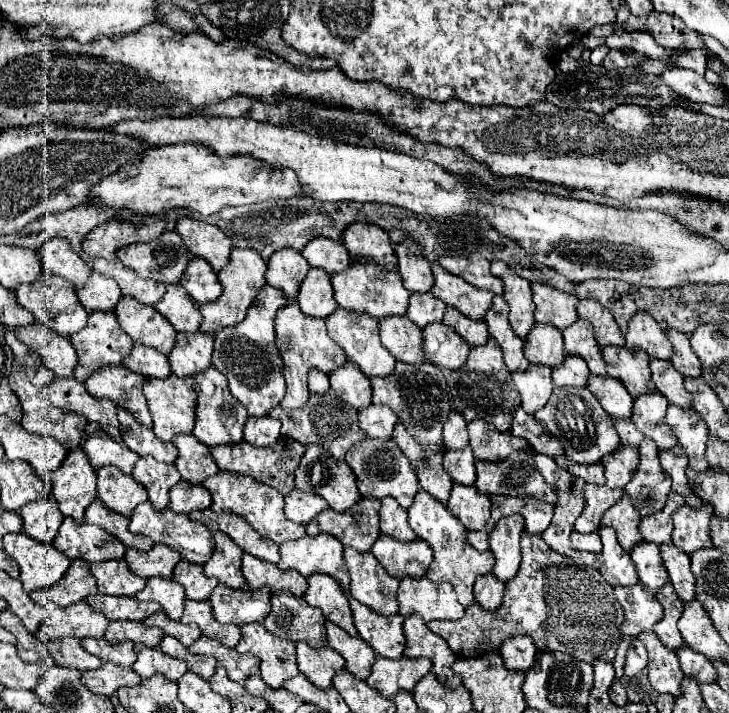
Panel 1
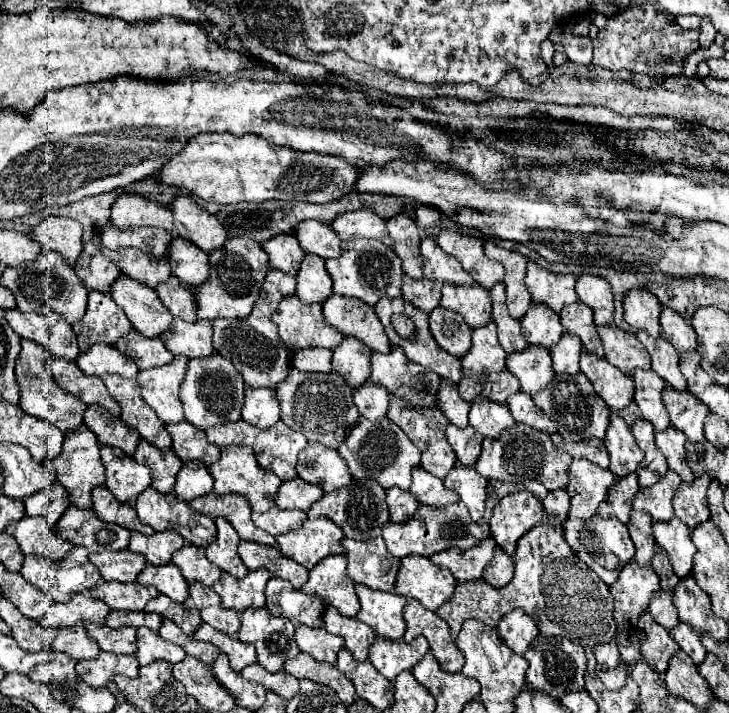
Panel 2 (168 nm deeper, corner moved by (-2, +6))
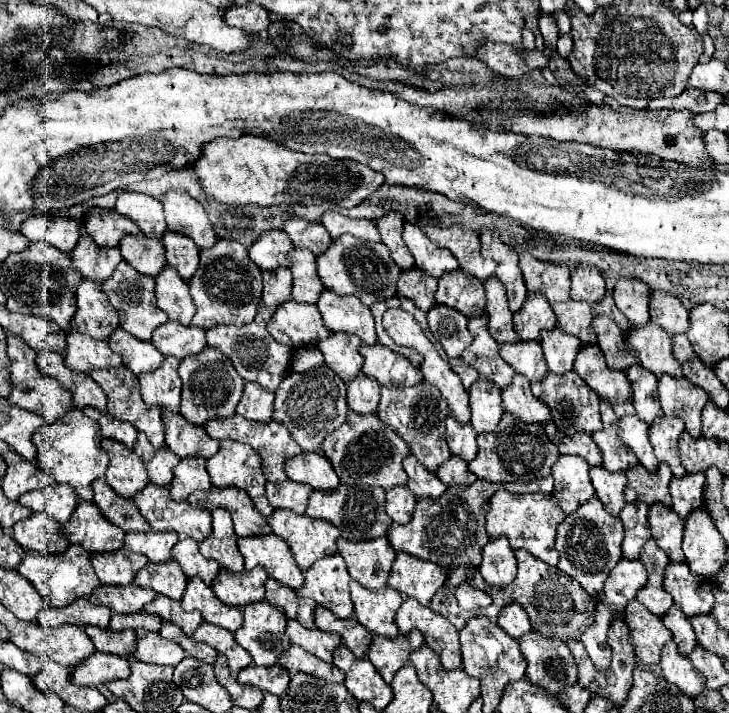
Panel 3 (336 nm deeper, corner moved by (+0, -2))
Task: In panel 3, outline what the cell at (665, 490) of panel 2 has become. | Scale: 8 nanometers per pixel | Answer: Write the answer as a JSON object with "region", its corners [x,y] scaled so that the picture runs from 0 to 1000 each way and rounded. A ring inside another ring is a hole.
{"region":[[[912,649],[904,652],[901,663],[885,661],[885,655],[874,652],[860,661],[860,686],[857,686],[857,700],[860,705],[882,703],[888,708],[896,705],[909,705],[915,714],[920,714],[920,694],[918,694],[918,677],[923,672],[923,663]]]}

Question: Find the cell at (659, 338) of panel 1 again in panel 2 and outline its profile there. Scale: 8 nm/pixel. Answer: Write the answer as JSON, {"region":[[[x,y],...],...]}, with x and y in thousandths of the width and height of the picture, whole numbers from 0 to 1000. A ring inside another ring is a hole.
{"region":[[[866,405],[855,417],[855,433],[857,433],[857,450],[868,456],[871,461],[882,461],[890,470],[904,470],[904,439],[907,425],[901,417],[888,405]]]}

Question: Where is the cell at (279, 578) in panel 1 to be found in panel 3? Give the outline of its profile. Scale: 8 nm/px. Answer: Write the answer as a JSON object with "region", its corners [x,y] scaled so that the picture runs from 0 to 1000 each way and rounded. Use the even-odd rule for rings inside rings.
{"region":[[[380,750],[361,753],[336,753],[325,756],[328,773],[336,784],[336,798],[344,801],[350,795],[361,795],[377,815],[394,820],[399,826],[416,823],[418,812],[413,798],[407,795],[394,762]]]}

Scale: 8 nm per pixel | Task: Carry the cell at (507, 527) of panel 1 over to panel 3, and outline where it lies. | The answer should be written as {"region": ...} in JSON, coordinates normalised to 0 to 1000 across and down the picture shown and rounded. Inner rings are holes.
{"region":[[[682,689],[674,697],[671,708],[674,714],[668,719],[668,750],[674,756],[695,753],[701,770],[723,770],[748,790],[764,792],[767,776],[761,773],[761,756],[764,756],[764,739],[775,728],[775,722],[764,708],[764,700],[759,700],[759,694],[742,694],[742,691],[701,694],[698,689]]]}

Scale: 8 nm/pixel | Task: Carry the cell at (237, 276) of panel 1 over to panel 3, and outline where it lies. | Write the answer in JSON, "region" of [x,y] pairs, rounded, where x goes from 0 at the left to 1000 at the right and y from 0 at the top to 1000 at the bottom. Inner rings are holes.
{"region":[[[303,335],[287,349],[276,349],[276,369],[270,383],[259,391],[262,417],[270,439],[262,456],[289,461],[295,456],[339,456],[347,450],[353,428],[358,422],[361,394],[358,377],[342,363],[339,346],[320,335]]]}

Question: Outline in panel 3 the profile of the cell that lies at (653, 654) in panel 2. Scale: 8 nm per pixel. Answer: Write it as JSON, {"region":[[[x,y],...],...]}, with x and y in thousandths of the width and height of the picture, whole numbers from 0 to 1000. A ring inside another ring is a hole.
{"region":[[[866,843],[857,854],[857,874],[877,930],[898,941],[907,927],[907,910],[923,896],[918,882],[901,863],[893,863],[893,857],[879,851],[874,843]]]}

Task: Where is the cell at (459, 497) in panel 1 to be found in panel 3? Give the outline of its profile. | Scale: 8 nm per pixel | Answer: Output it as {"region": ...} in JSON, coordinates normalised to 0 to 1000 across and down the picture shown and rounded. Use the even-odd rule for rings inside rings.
{"region":[[[619,641],[613,649],[608,649],[602,658],[599,658],[599,669],[613,680],[646,680],[654,675],[654,669],[641,658],[641,649],[630,641]]]}

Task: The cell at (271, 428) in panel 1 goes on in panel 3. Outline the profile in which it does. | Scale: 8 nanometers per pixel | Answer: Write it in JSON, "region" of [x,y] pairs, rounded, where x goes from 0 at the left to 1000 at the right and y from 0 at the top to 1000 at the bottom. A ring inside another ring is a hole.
{"region":[[[336,537],[336,548],[325,568],[325,579],[342,590],[366,593],[374,582],[374,560],[377,554],[358,546],[353,537]]]}

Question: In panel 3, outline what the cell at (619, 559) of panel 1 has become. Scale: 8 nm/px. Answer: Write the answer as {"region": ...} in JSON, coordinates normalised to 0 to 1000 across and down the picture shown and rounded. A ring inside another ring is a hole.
{"region":[[[813,697],[800,711],[794,711],[786,722],[775,725],[764,745],[764,773],[767,773],[767,801],[783,806],[802,823],[802,829],[813,840],[824,840],[827,818],[835,809],[835,801],[855,784],[852,762],[855,762],[855,734],[849,725],[838,725],[824,703]]]}

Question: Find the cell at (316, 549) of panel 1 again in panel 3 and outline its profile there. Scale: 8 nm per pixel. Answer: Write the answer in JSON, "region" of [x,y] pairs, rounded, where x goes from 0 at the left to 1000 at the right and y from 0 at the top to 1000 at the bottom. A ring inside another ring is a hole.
{"region":[[[377,714],[369,736],[374,739],[374,748],[396,764],[413,801],[421,801],[435,784],[462,776],[460,759],[468,748],[451,731]]]}

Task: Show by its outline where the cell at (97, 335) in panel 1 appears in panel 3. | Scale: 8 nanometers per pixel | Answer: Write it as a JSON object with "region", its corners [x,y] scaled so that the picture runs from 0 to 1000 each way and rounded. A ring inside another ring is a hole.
{"region":[[[114,394],[106,405],[106,436],[95,453],[97,461],[125,470],[133,478],[147,478],[163,459],[163,442],[139,408],[136,397]]]}

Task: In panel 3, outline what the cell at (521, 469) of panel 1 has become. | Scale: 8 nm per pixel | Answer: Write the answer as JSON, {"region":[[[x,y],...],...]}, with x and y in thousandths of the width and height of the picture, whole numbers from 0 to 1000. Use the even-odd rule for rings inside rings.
{"region":[[[690,582],[679,604],[654,613],[657,635],[643,649],[643,661],[657,672],[676,677],[726,677],[756,666],[759,649],[770,641],[764,627],[750,616],[748,602],[734,593],[706,590],[701,582]]]}

